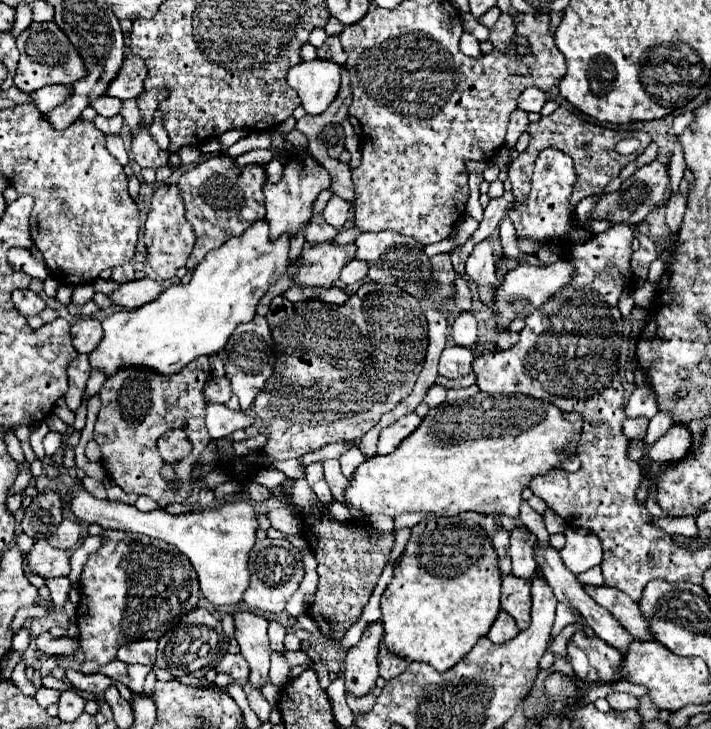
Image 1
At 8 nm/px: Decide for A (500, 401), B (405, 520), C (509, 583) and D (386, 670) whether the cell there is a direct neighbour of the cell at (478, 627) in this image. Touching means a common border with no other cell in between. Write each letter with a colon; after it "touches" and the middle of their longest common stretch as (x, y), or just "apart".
A: touches (446, 515)
B: touches (419, 522)
C: touches (500, 591)
D: touches (393, 652)

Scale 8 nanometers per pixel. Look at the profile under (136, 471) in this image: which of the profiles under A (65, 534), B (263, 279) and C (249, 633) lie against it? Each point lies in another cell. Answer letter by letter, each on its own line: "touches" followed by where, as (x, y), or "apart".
A: apart
B: touches (157, 370)
C: apart

